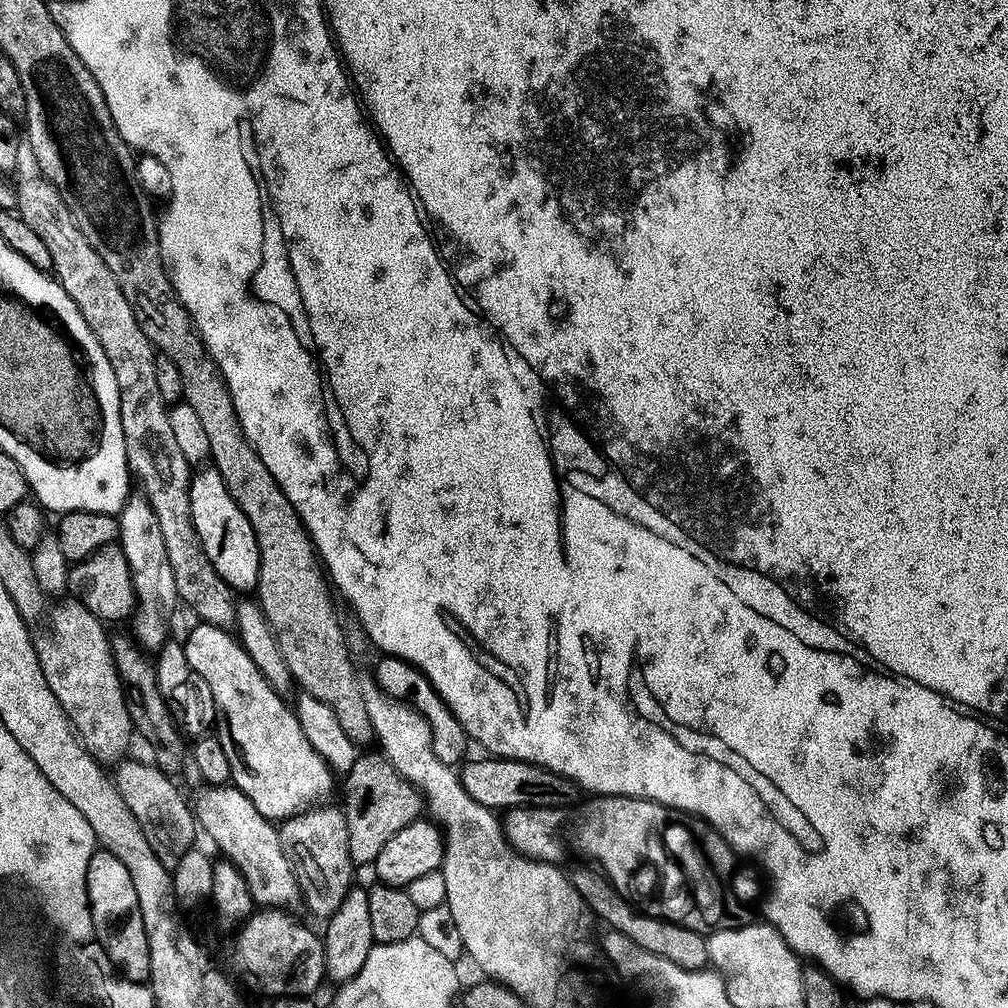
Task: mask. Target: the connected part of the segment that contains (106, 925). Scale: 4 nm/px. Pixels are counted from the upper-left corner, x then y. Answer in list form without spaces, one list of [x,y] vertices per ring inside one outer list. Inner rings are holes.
[[[97,850],[86,866],[86,894],[88,906],[92,909],[92,925],[96,928],[96,938],[104,947],[104,953],[122,973],[124,979],[144,982],[150,970],[150,946],[146,938],[146,926],[142,924],[142,910],[138,908],[138,894],[134,891],[134,881],[122,861],[114,854]]]

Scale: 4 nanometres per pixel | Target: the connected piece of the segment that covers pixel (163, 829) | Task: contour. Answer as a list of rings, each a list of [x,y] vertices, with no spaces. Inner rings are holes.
[[[125,758],[115,765],[114,783],[126,806],[130,806],[130,814],[138,819],[139,825],[158,860],[169,871],[174,871],[181,852],[188,850],[195,842],[198,825],[196,823],[194,808],[191,803],[184,801],[184,796],[175,788],[173,777],[161,772],[155,763],[143,764],[140,760]]]

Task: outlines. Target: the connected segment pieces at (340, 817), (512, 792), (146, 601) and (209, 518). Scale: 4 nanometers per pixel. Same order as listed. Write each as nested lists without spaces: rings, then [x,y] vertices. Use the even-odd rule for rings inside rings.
[[[313,806],[297,815],[288,817],[279,825],[278,831],[280,848],[286,854],[286,858],[296,875],[303,907],[308,907],[316,916],[329,918],[335,914],[338,906],[342,906],[342,898],[346,898],[348,889],[353,887],[352,871],[354,871],[354,865],[348,849],[348,831],[343,811],[339,807],[324,807],[328,806]]]
[[[491,754],[483,758],[485,760],[469,759],[461,763],[458,768],[458,775],[466,794],[470,794],[470,798],[474,798],[474,802],[482,806],[493,810],[526,807],[568,810],[581,799],[582,789],[579,784],[550,771],[549,768],[543,768],[525,760],[506,760]]]
[[[143,494],[129,495],[124,509],[118,514],[118,519],[120,522],[118,543],[122,554],[126,554],[136,595],[136,610],[130,620],[130,625],[132,624],[130,632],[145,652],[155,654],[170,639],[168,619],[175,614],[176,604],[178,605],[174,570],[170,570],[170,554],[166,554],[162,526],[158,526],[158,518]]]
[[[214,470],[197,471],[188,486],[190,518],[202,550],[214,570],[237,593],[248,594],[255,589],[260,573],[260,551],[254,538],[254,526],[230,498],[222,478]]]

